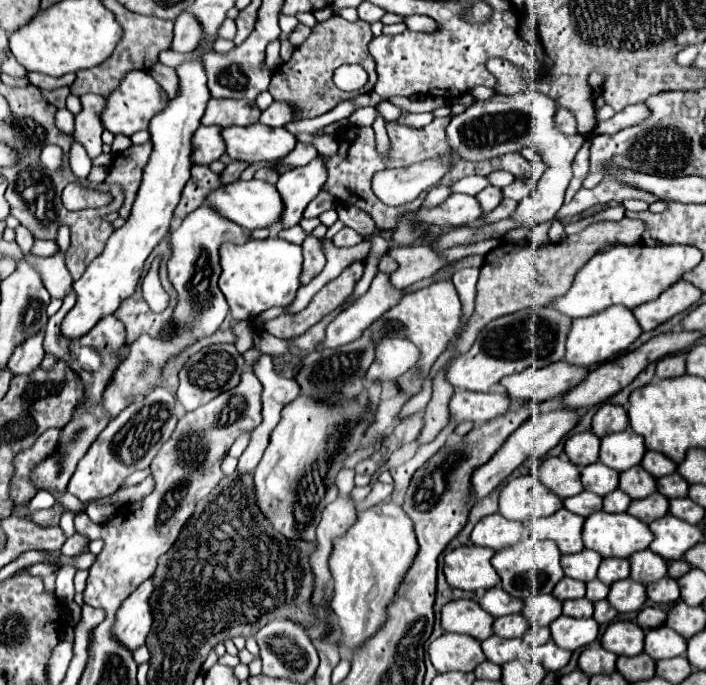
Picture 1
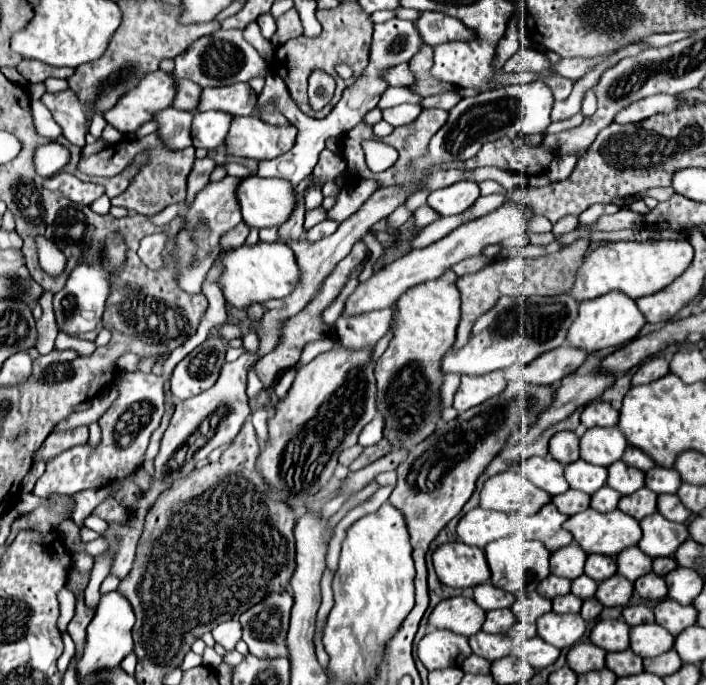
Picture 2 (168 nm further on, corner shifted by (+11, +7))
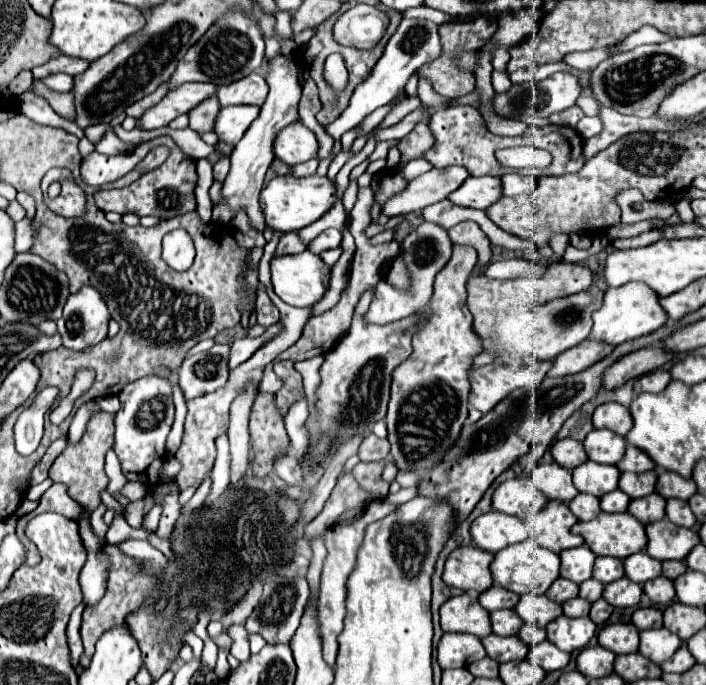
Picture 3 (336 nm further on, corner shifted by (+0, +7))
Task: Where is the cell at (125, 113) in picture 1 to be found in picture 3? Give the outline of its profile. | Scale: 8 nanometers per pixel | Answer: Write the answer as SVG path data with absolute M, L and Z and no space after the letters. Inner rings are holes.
M184 83L172 89L158 105L148 109L142 115L140 125L142 129L166 127L172 119L176 119L182 113L188 113L190 109L194 109L212 95L216 95L216 85L212 83Z

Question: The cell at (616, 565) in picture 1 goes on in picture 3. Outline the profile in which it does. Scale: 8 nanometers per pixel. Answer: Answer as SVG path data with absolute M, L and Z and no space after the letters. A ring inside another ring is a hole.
M596 557L594 579L608 585L608 583L620 579L620 577L624 577L624 567L622 567L620 559L616 559L616 557Z

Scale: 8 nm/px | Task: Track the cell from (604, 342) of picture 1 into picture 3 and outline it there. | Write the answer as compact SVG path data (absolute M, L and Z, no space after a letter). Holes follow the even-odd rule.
M628 283L622 287L610 287L604 295L604 303L598 311L592 315L594 327L590 333L590 339L604 341L610 345L620 345L630 339L644 337L648 333L654 333L668 321L668 313L660 307L660 297L656 297L656 291L652 291L646 283Z

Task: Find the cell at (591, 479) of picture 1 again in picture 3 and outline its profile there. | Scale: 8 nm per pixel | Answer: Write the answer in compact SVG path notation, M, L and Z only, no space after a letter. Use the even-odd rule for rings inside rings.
M586 461L578 465L574 471L574 487L580 493L590 493L602 497L618 487L620 471L614 465L602 465L594 461Z

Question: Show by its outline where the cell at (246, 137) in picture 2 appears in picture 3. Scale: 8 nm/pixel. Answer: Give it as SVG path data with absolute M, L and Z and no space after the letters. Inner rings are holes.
M296 121L280 131L274 143L274 153L288 165L318 159L318 139L310 129L302 125L302 121Z

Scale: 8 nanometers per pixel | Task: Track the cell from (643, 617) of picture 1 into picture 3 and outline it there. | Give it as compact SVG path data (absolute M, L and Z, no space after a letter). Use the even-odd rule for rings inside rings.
M648 607L648 609L636 609L632 615L632 623L642 631L642 629L652 629L652 627L662 627L662 611L658 607Z

